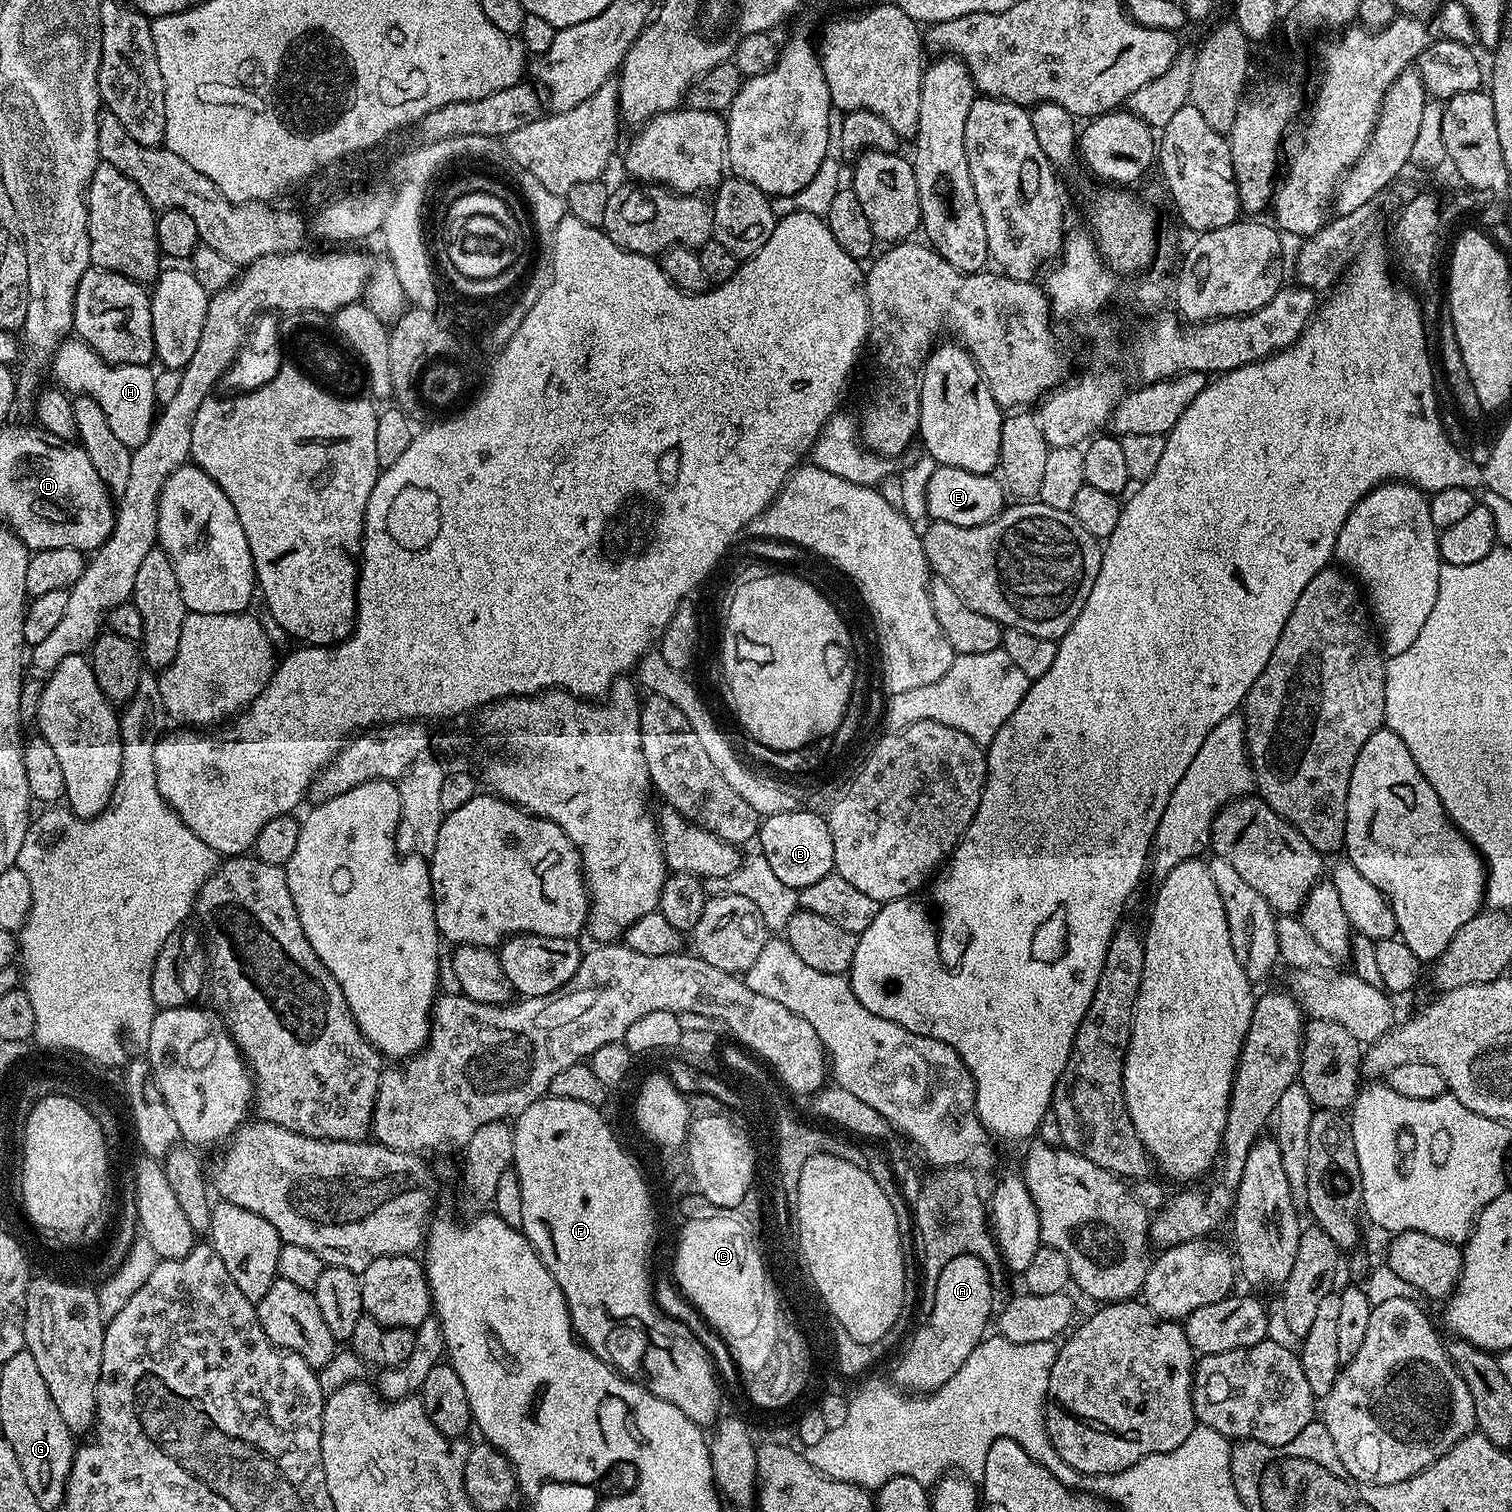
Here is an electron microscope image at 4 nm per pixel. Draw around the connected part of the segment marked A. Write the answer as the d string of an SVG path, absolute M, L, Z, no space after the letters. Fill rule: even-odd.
M962 1254L958 1258L950 1258L950 1262L942 1266L942 1274L938 1274L938 1282L931 1293L932 1313L928 1321L913 1334L904 1357L892 1372L897 1380L895 1383L901 1389L912 1394L937 1392L943 1384L950 1382L950 1378L954 1378L954 1374L958 1374L958 1370L962 1370L962 1362L970 1358L989 1331L988 1319L994 1316L992 1291L992 1279L978 1258Z

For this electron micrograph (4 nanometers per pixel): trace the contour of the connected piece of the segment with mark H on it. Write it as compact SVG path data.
M65 338L56 347L50 360L55 383L69 394L94 398L102 406L110 430L122 441L122 446L137 448L146 442L148 432L158 416L156 372L147 364L107 364L89 344L79 338Z

